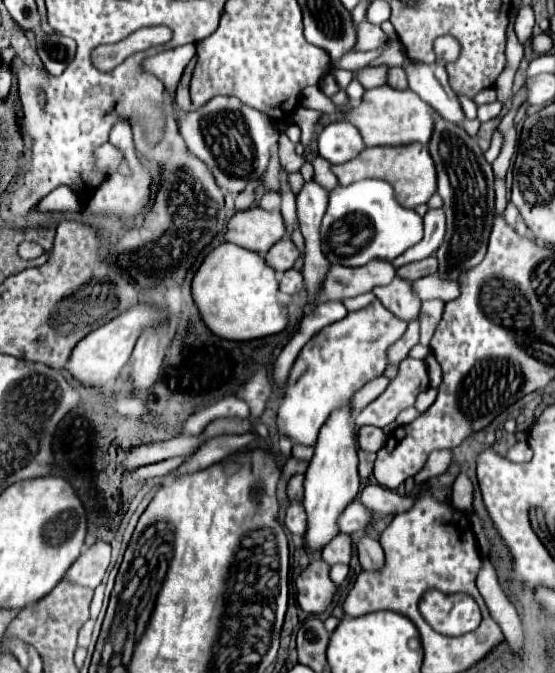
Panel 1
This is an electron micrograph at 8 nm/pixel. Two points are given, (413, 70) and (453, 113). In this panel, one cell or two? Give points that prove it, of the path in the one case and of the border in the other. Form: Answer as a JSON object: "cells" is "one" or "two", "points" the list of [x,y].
{"cells":"one","points":[[433,89]]}

